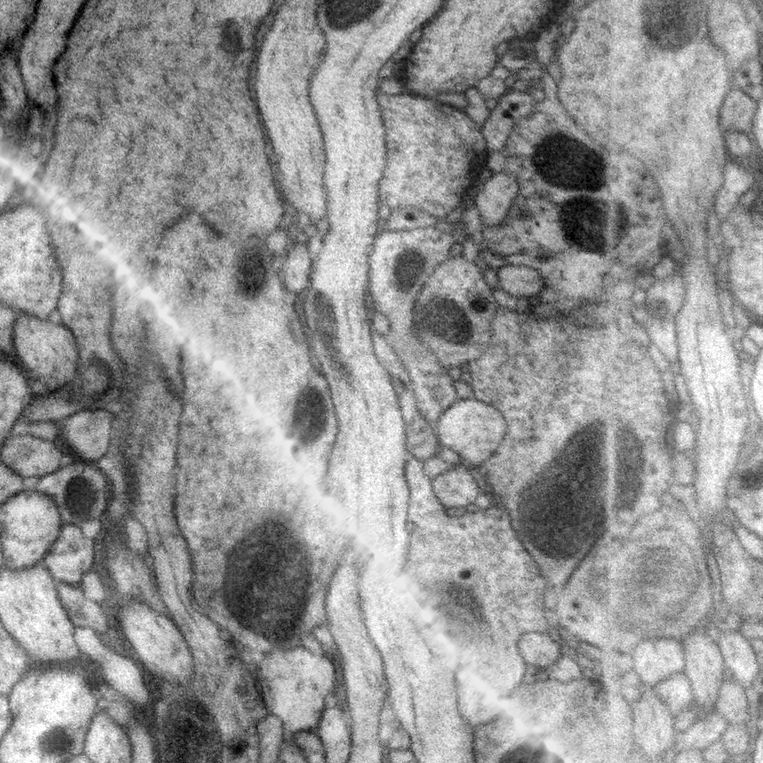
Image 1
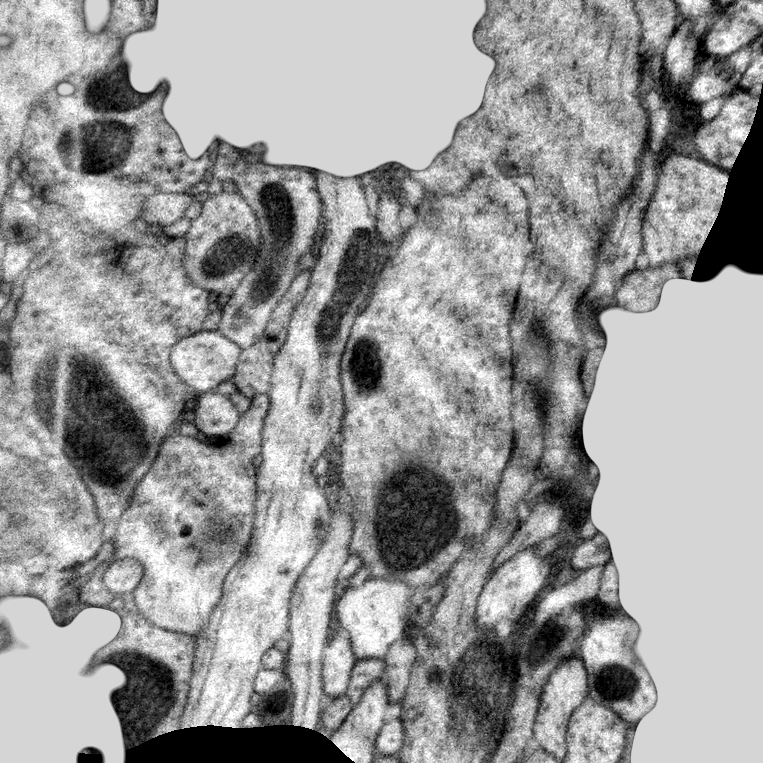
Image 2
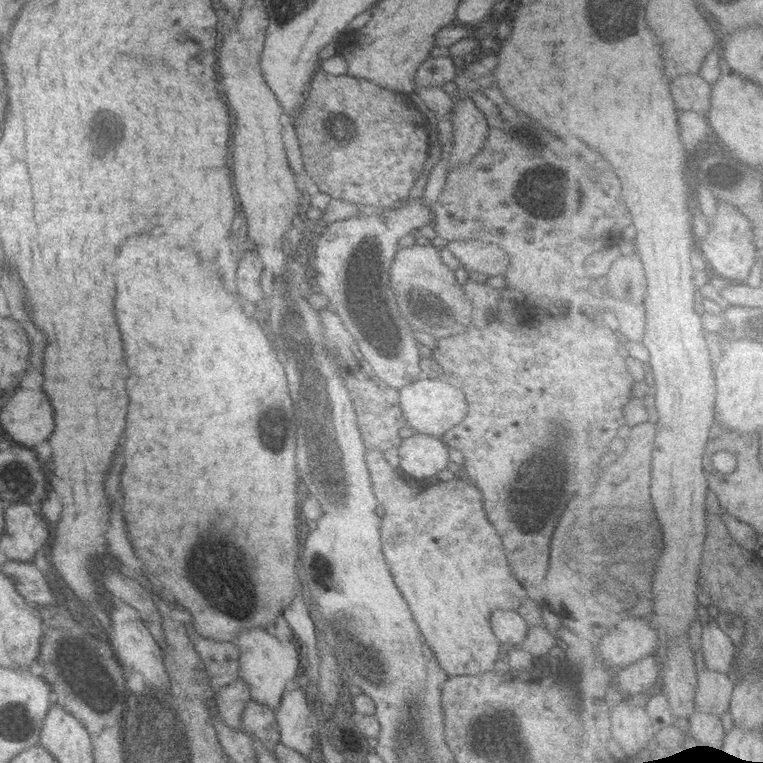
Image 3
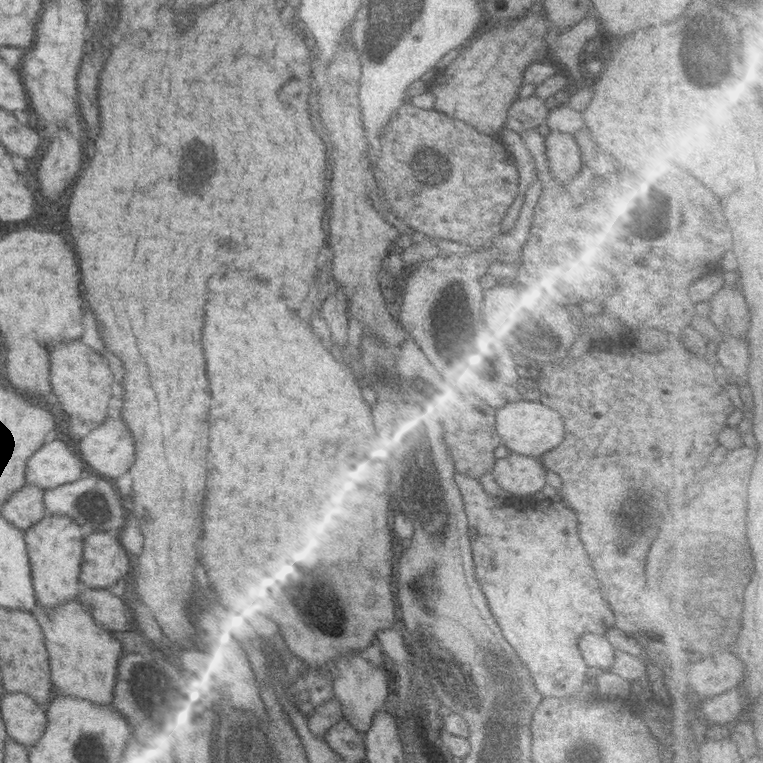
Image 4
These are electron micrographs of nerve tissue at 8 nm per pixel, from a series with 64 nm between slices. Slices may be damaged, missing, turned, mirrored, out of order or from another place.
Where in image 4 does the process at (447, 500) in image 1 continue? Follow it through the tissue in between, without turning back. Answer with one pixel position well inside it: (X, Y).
(520, 475)

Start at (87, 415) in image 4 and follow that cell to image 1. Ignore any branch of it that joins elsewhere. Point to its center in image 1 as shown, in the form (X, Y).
(48, 352)

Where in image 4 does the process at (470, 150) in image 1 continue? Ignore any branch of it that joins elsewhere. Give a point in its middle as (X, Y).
(446, 181)

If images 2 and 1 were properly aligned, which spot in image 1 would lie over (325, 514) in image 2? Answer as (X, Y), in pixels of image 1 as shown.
(355, 591)

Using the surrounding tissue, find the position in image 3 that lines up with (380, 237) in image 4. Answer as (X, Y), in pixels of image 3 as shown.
(289, 203)

